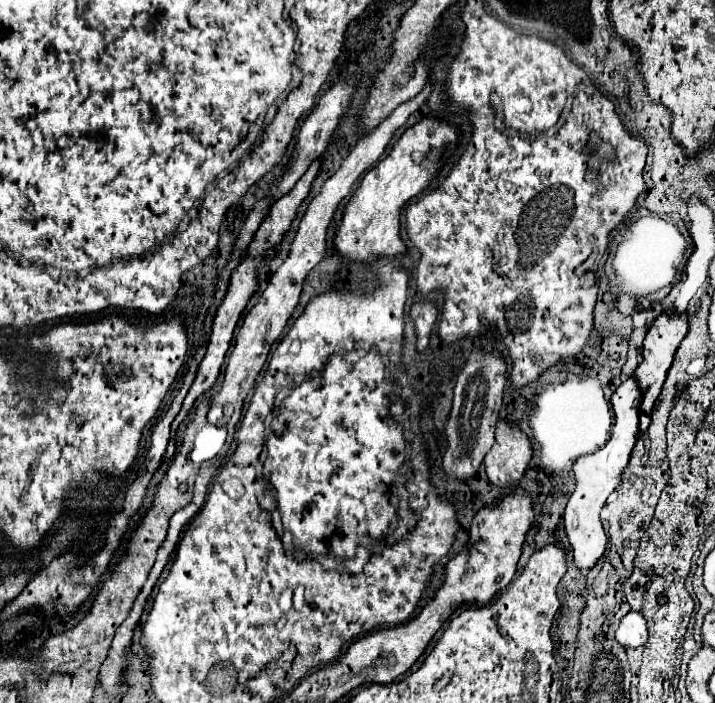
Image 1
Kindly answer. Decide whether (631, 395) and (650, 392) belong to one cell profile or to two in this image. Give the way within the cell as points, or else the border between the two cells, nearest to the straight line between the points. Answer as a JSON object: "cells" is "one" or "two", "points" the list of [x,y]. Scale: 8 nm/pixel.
{"cells":"two","points":[[633,376],[635,376],[635,379],[637,380],[637,383],[639,384],[642,393],[640,419],[639,424],[637,425],[641,435]]}

